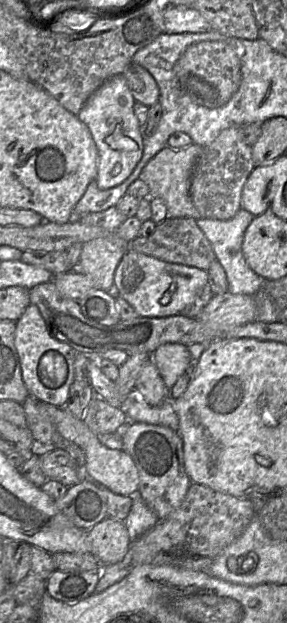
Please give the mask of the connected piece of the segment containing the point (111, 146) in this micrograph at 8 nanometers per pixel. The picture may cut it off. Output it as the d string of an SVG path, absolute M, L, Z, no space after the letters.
M123 74L106 80L86 101L77 114L87 125L98 151L98 167L94 181L100 190L107 190L124 182L143 154L144 134L134 114L135 99Z

